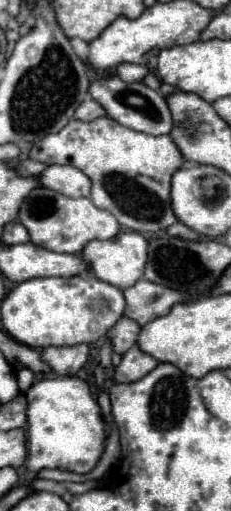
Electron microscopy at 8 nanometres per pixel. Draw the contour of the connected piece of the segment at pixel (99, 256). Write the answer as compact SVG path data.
M121 232L111 240L91 240L83 252L81 258L89 264L89 272L117 288L133 286L143 276L143 266L147 262L147 240L137 232Z

